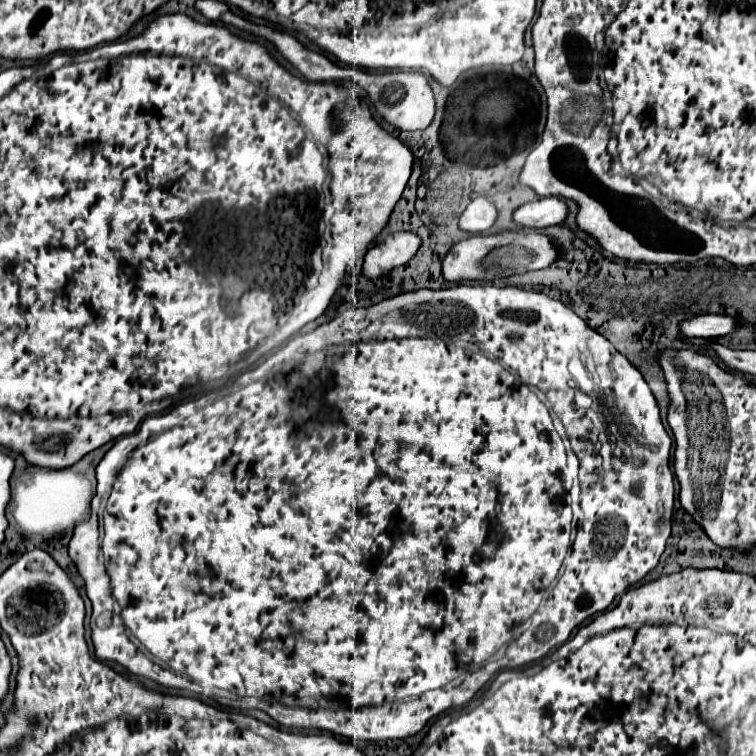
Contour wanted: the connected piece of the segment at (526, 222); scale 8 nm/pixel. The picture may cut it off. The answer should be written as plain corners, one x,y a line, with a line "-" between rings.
540,198
522,204
514,210
514,222
524,228
546,228
562,224
566,218
566,204
560,198

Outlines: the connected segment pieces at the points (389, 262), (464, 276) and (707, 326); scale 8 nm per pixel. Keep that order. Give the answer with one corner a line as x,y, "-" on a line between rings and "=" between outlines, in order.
412,232
390,234
382,244
368,250
364,258
364,276
368,280
378,280
392,268
406,264
420,248
420,238
=
500,232
470,236
450,248
442,260
442,276
448,282
460,280
494,280
512,274
524,274
528,270
540,270
550,266
558,258
554,244
538,232
=
696,314
678,324
682,336
700,336
700,338
720,338
732,332
734,318
722,314

